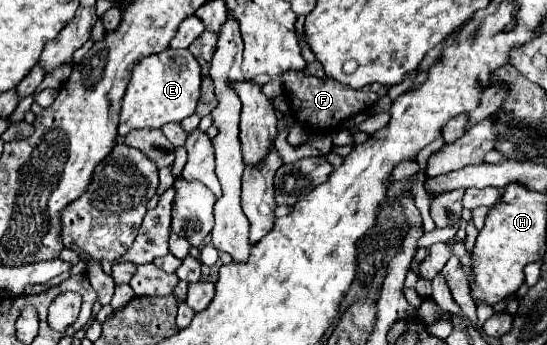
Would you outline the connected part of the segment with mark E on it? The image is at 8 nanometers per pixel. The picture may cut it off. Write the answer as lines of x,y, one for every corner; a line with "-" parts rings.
166,49
152,57
144,57
132,69
126,95
122,99
122,113
118,135
126,137
132,129
160,129
166,123
180,123
196,111
200,99
200,67
188,49

